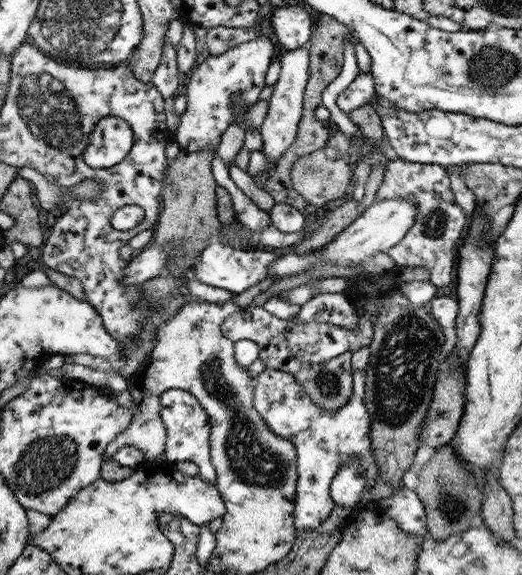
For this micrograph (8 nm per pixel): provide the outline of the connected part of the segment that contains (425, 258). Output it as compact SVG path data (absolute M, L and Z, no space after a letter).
M401 158L389 161L376 200L404 196L410 196L416 203L416 216L403 239L391 247L387 255L396 267L423 267L429 271L433 285L439 288L449 286L453 281L455 255L467 235L470 217L455 203L446 167L434 163L413 163Z

